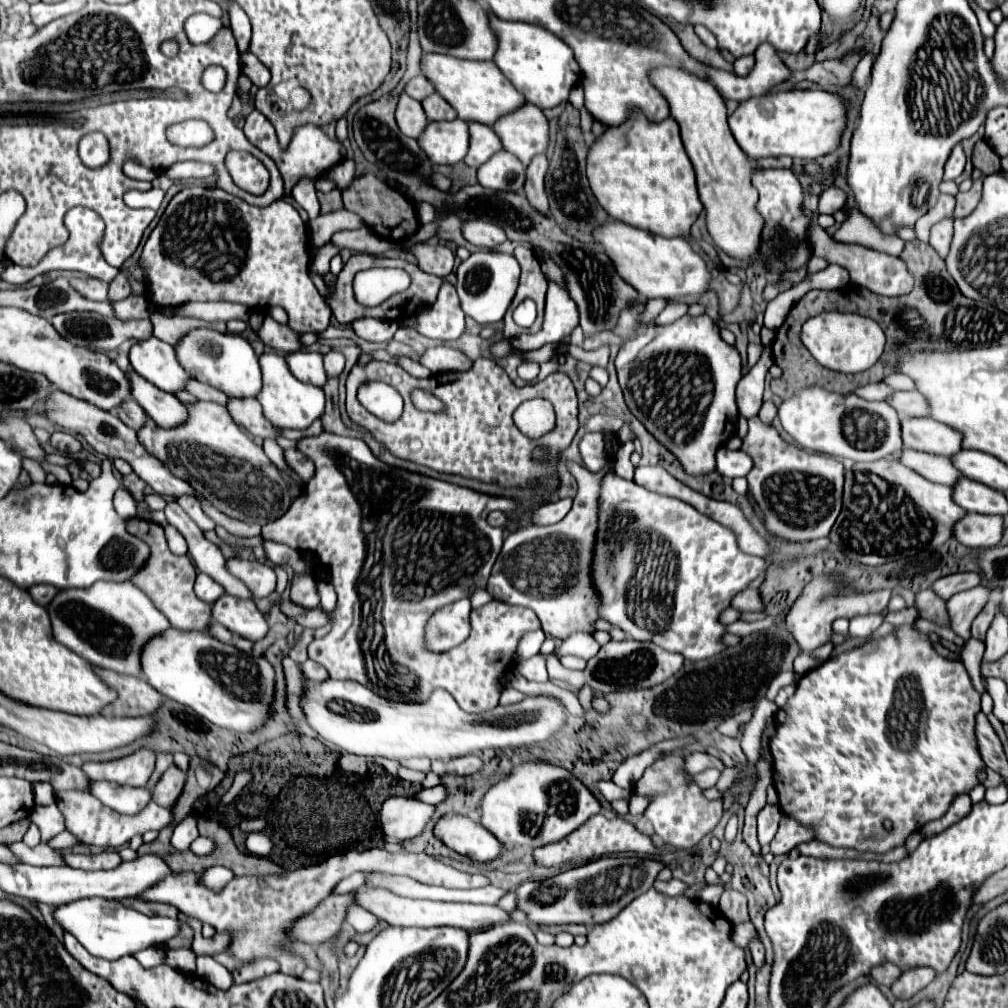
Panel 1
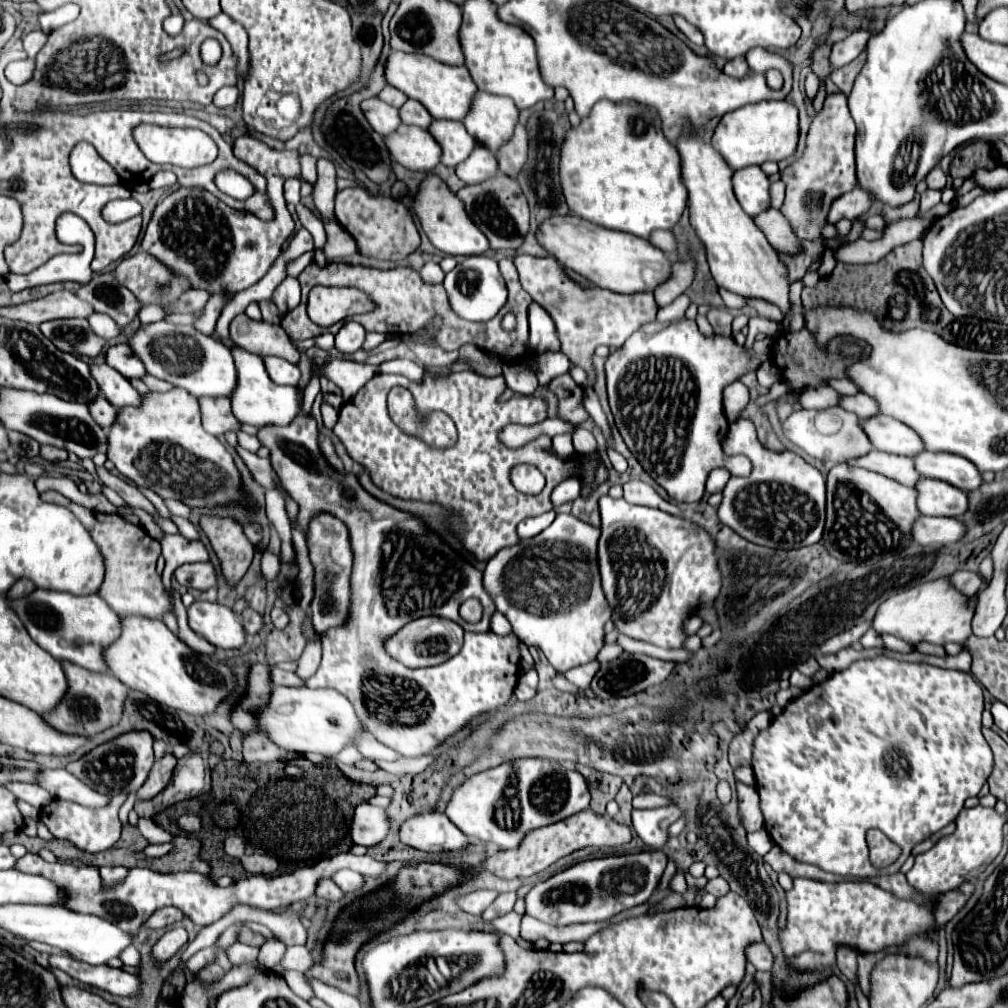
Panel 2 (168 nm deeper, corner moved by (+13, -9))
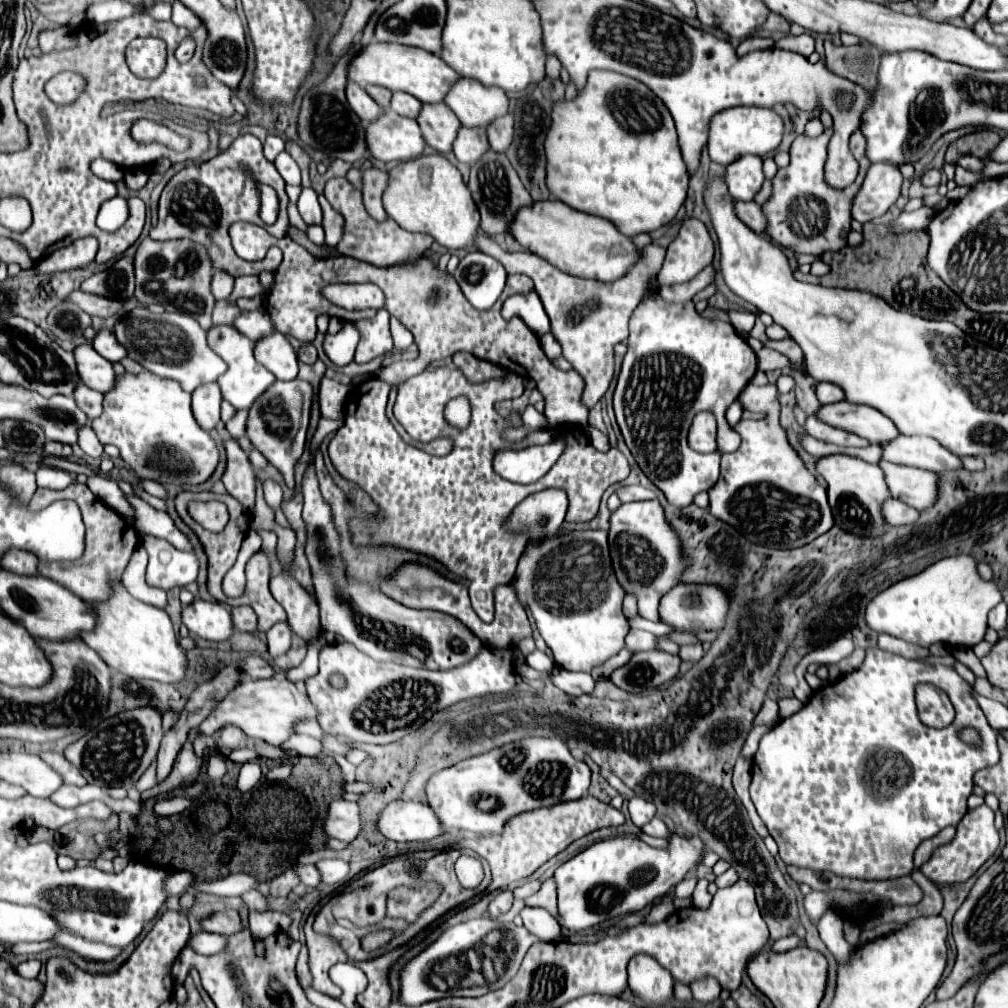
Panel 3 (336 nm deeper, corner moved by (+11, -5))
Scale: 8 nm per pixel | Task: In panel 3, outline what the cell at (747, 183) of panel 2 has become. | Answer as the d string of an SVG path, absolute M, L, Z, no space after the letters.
M745 154L733 164L729 164L725 168L727 192L737 200L753 200L753 196L763 184L761 164L761 158L753 154Z

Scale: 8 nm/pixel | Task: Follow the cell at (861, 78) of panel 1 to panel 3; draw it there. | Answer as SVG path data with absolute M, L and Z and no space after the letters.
M827 128L819 138L799 136L791 146L791 162L779 168L773 178L773 192L769 200L761 206L765 214L765 234L783 248L791 248L795 254L811 254L819 258L823 252L837 252L847 246L847 234L851 230L851 208L853 200L863 184L863 178L871 166L865 154L865 138L859 130L853 132L849 148L859 162L857 180L845 190L833 190L823 180L825 152L833 136L833 128Z

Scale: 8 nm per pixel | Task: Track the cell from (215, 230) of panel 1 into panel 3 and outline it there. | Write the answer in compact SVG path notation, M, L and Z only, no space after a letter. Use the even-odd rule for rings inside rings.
M243 134L243 136L237 136L233 144L227 150L219 152L215 158L205 160L201 164L189 164L167 182L159 198L159 222L155 228L151 228L151 238L153 240L177 240L177 238L197 240L209 248L215 268L225 268L235 278L245 274L259 274L261 270L275 272L277 264L281 264L279 248L269 248L269 254L259 262L247 262L233 252L227 230L233 222L245 220L245 222L263 226L275 238L283 238L289 228L287 202L289 198L285 194L285 182L277 172L275 164L263 156L261 142L253 134ZM243 168L249 168L251 174L247 174ZM255 182L267 184L279 192L279 216L277 216L277 222L271 226L263 224L261 218L257 216L259 196L255 190Z

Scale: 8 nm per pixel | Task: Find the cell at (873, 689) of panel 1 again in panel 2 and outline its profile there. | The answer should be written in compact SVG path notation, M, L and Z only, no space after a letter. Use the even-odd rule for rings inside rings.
M875 656L867 660L857 660L849 668L841 672L829 674L829 678L821 684L813 684L809 690L805 690L799 698L791 700L781 714L777 714L769 728L759 732L753 746L753 772L757 780L757 792L761 798L761 812L765 816L765 830L769 832L771 840L783 848L787 854L791 854L799 862L815 864L825 872L833 872L839 876L853 876L853 878L871 878L881 874L899 872L901 864L911 854L911 848L917 842L923 842L933 832L941 830L949 822L953 822L963 808L963 802L969 796L977 796L981 786L987 782L987 776L993 768L993 756L989 750L989 744L981 736L981 712L983 712L983 692L977 680L971 674L957 672L957 670L943 670L929 664L917 664L917 662L903 662L889 656ZM869 828L879 828L883 834L887 834L889 840L893 840L901 848L901 856L897 862L885 868L875 868L869 862L869 850L865 842L865 832Z

